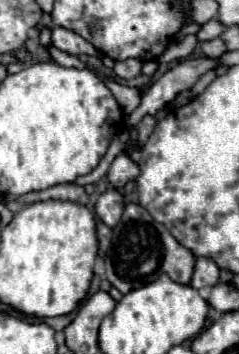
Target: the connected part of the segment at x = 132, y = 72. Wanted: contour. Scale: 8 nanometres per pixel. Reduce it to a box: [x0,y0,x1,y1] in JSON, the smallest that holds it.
[114,60,142,80]

